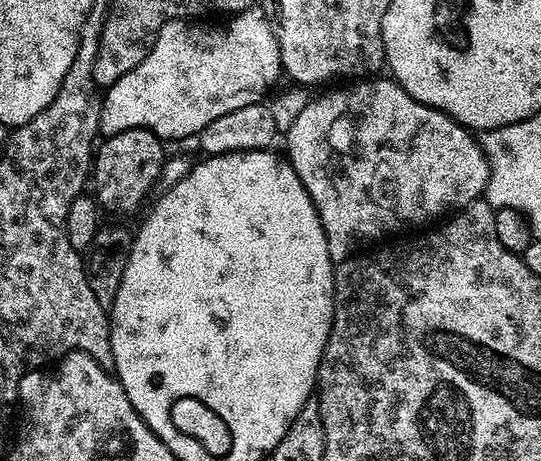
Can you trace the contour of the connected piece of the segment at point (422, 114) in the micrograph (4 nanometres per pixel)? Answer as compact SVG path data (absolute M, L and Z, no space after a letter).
M384 76L377 77L375 80L360 80L355 84L345 86L348 86L345 90L332 90L329 94L322 95L321 98L313 97L286 133L286 139L288 139L287 161L292 163L294 172L302 180L314 208L318 212L320 223L328 237L328 251L333 263L336 264L353 257L355 250L352 249L355 248L359 238L380 238L383 234L390 233L391 230L402 229L407 222L416 226L419 222L428 222L431 218L438 217L439 214L447 215L449 212L459 212L472 202L477 201L488 186L488 158L484 155L484 149L481 148L477 135L469 127L461 126L450 115L444 114L440 110L430 108L421 102L415 102L396 81L389 80Z

